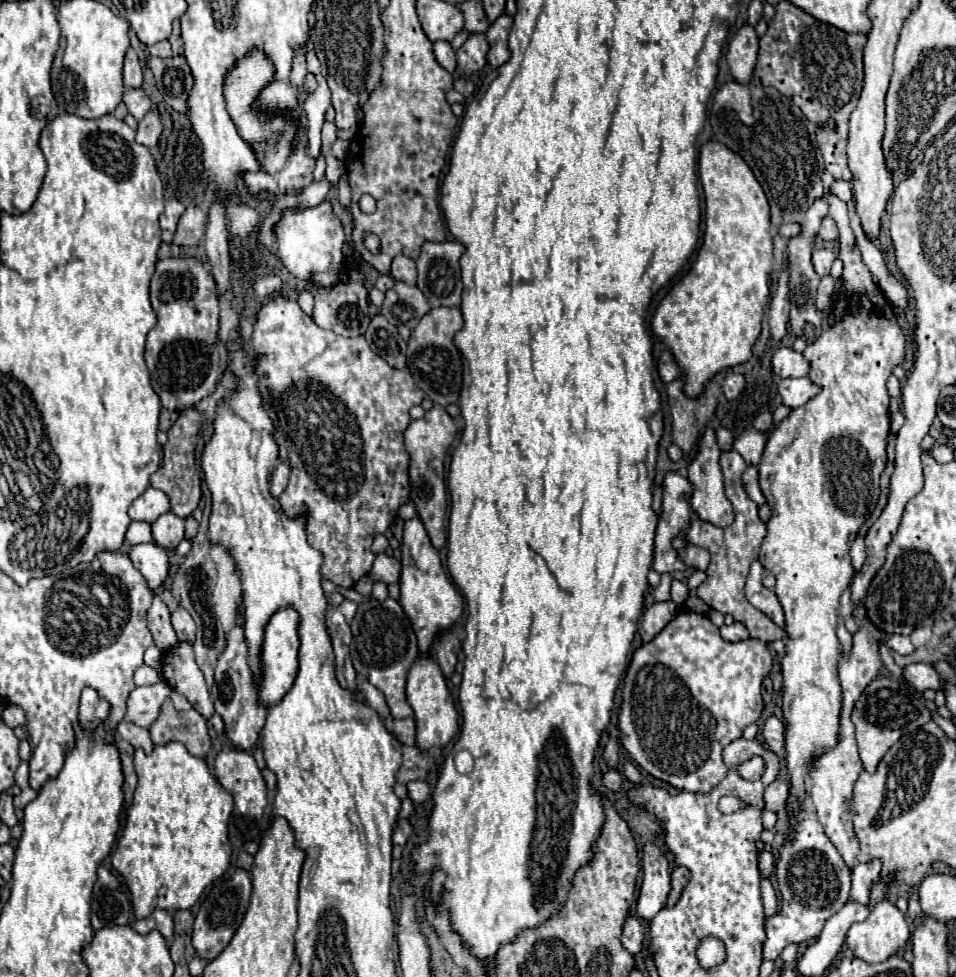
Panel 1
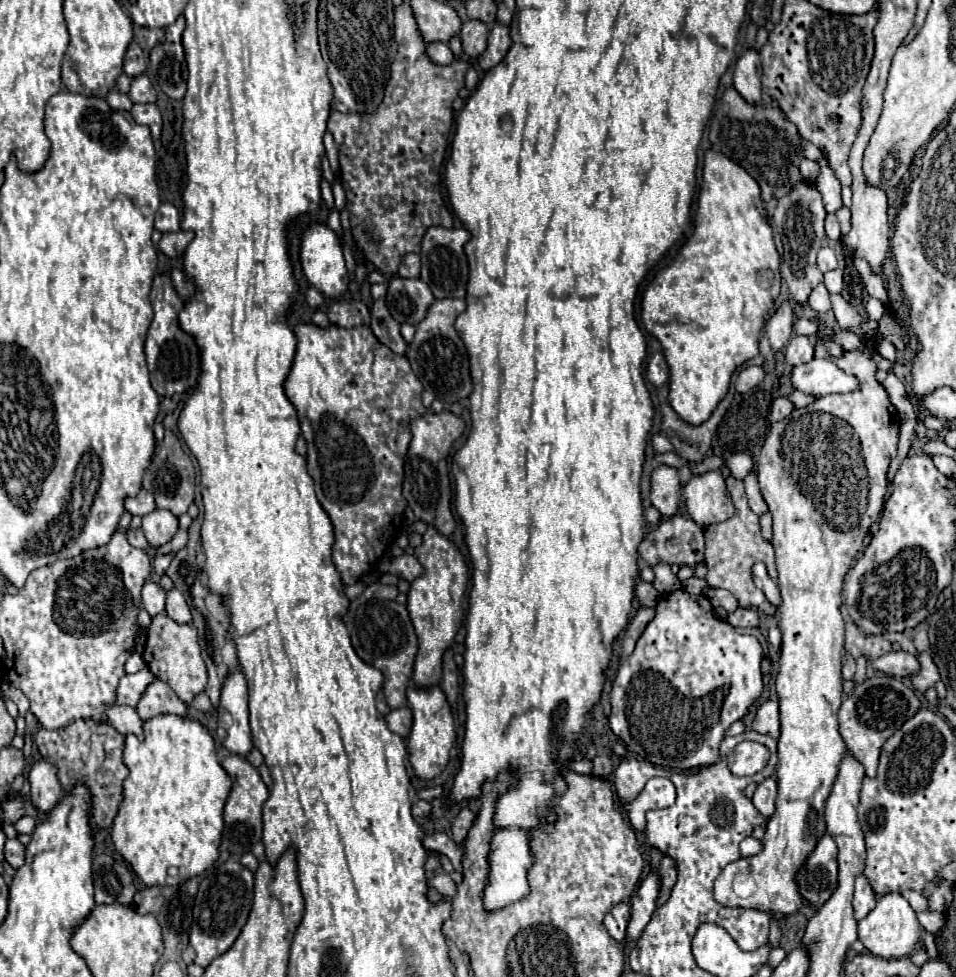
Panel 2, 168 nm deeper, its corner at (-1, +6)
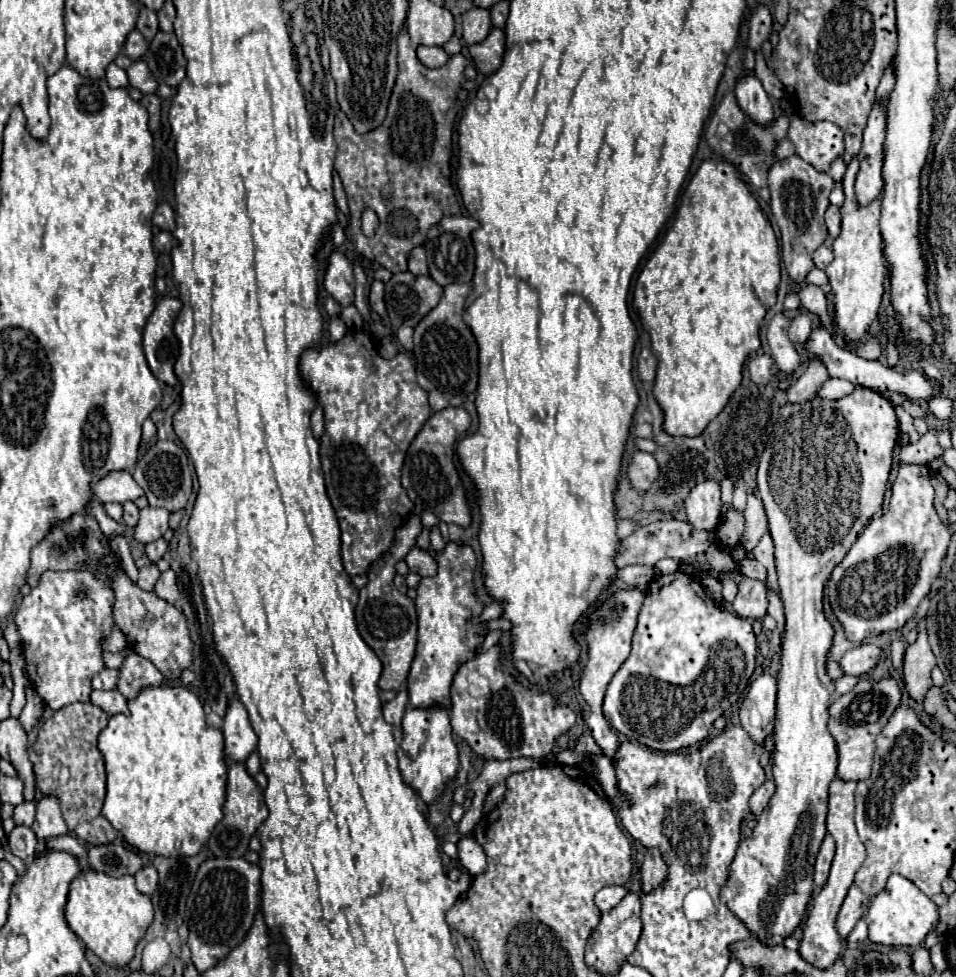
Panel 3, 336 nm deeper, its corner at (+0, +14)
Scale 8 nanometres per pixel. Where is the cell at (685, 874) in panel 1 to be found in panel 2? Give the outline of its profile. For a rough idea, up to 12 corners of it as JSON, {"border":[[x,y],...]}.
{"border":[[671,857],[661,859],[661,891],[657,903],[669,899],[677,883],[677,867]]}

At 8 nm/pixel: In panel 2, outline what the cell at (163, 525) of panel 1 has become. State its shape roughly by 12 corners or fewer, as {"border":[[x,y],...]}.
{"border":[[167,509],[143,517],[143,533],[151,547],[161,547],[179,529]]}

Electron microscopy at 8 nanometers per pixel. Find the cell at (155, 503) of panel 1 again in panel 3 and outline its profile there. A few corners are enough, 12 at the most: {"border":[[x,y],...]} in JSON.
{"border":[[110,471],[90,485],[102,503],[138,499],[144,491],[130,471]]}

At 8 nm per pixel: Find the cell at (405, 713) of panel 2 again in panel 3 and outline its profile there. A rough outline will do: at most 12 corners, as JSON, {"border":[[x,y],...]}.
{"border":[[400,689],[398,695],[384,705],[384,719],[400,727],[408,691]]}

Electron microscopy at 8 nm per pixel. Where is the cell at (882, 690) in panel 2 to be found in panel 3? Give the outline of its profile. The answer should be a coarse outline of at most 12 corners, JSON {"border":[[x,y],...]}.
{"border":[[860,679],[832,701],[838,779],[862,781],[902,693]]}

